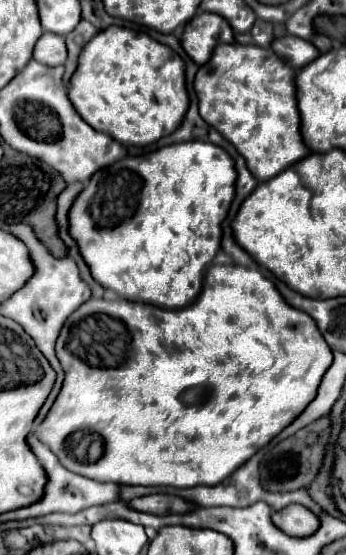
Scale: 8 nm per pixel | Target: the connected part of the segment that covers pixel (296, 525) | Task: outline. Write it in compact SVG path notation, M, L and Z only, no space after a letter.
M290 504L290 506L274 512L272 518L274 518L274 524L278 526L278 530L286 530L286 534L290 534L290 536L314 534L320 526L318 516L300 504Z

